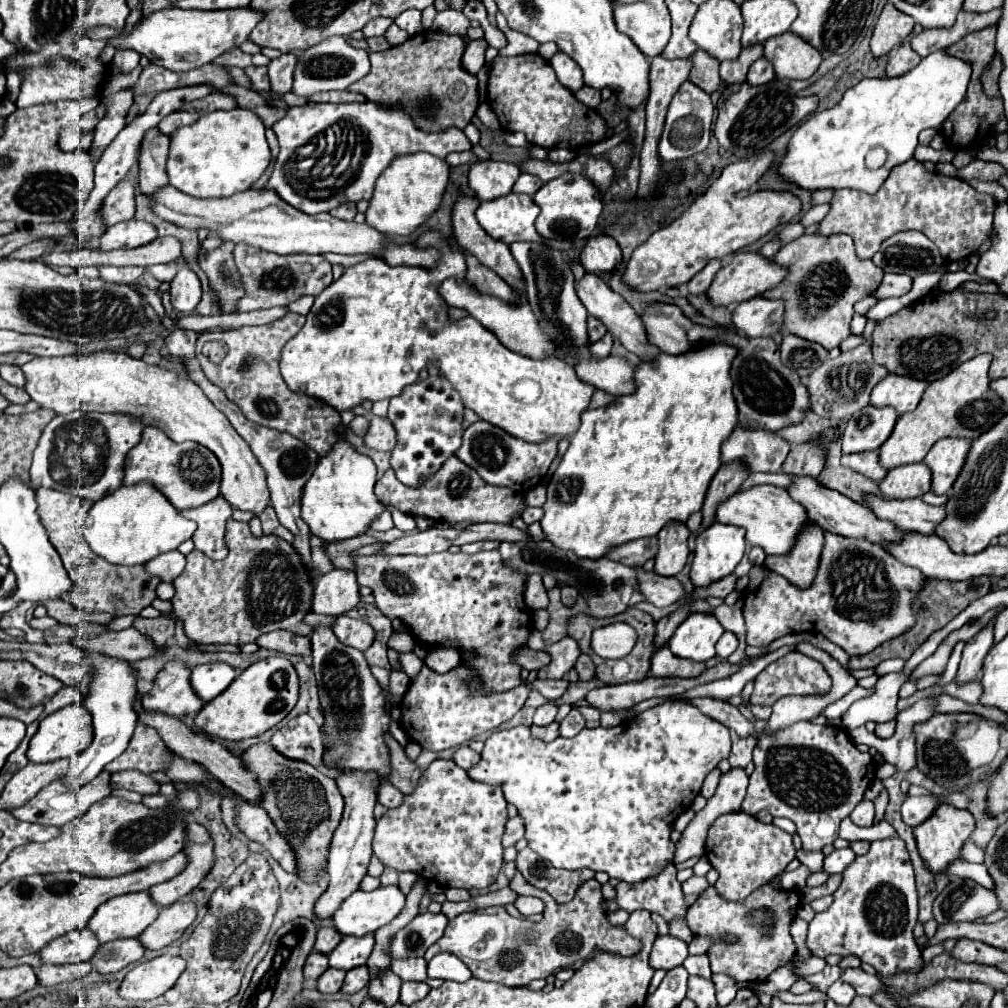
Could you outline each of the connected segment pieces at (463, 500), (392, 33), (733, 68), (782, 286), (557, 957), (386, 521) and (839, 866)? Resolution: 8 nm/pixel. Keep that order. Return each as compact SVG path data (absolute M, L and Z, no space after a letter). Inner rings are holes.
M449 457L445 465L419 489L405 487L397 481L393 469L387 469L385 475L375 485L375 495L385 505L397 507L405 515L427 517L433 521L449 521L449 523L511 523L523 509L523 499L519 493L509 491L509 487L497 487L485 483L471 467L461 463L457 457Z
M395 23L385 31L385 39L391 43L391 45L401 45L401 43L405 43L407 39L409 39L409 35L407 35L407 31L403 31L403 29L399 29Z
M753 45L753 47L743 47L741 55L733 61L723 61L721 63L721 79L725 85L731 83L743 83L747 79L747 71L755 59L763 57L763 45Z
M801 235L799 239L783 245L771 261L781 267L785 265L787 269L785 279L777 287L763 293L767 299L785 301L785 323L779 333L819 343L827 351L849 337L849 323L855 313L853 305L877 289L883 279L881 269L875 267L871 259L857 257L849 235Z
M515 873L510 883L512 888L520 896L534 896L545 903L543 921L531 923L523 919L509 917L505 907L489 907L483 909L483 913L497 915L507 925L507 945L505 949L489 959L489 961L469 961L463 957L463 963L471 969L473 977L483 981L495 981L509 987L525 987L535 979L547 979L551 973L555 975L559 969L579 969L591 955L603 951L603 953L615 953L615 955L635 955L635 951L641 949L641 941L635 937L629 937L623 925L611 925L607 919L607 913L603 911L603 895L601 885L591 879L583 883L573 901L569 903L555 903L553 897L545 891L529 885L521 873Z
M383 511L381 519L377 519L375 523L371 523L371 529L373 529L373 531L389 531L389 529L393 529L391 513L389 513L389 511Z
M849 847L833 851L831 855L827 855L823 859L823 871L827 871L827 873L841 873L849 863L853 863L853 859L855 859L855 853ZM841 853L849 853L849 855L841 855Z

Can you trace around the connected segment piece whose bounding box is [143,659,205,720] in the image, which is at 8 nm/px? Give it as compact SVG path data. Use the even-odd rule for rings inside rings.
M167 661L157 673L153 689L143 695L143 707L181 720L183 715L199 713L205 703L197 699L197 693L189 683L189 675L191 669L183 661Z

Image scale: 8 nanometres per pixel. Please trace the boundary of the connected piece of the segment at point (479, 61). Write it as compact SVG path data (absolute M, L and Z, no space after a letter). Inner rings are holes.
M475 39L467 45L465 55L461 57L461 67L465 67L465 71L469 71L471 75L477 75L479 69L485 65L485 39Z

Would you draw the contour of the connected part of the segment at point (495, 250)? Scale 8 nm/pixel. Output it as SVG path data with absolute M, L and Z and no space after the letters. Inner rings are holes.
M459 197L455 201L455 205L453 205L453 233L455 233L457 243L463 249L471 251L485 267L493 269L513 291L517 291L519 295L525 295L525 281L523 281L521 269L517 267L517 261L513 259L513 255L511 255L511 251L509 251L509 247L505 243L501 243L497 239L489 239L489 235L481 229L481 225L475 219L477 207L479 207L479 201L477 199L471 199L471 197Z

